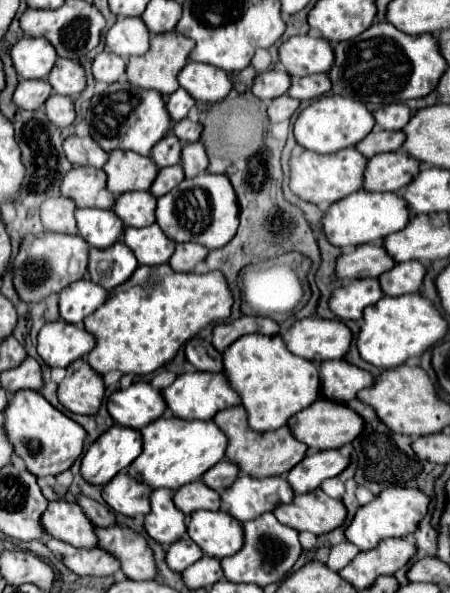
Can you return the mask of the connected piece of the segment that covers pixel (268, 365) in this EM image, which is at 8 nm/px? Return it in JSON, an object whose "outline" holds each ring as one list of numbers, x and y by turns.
{"outline":[[248,334,238,338,224,352,224,374,238,392,240,404,248,414,248,426,254,432,268,432,284,426,290,416,310,406,320,394,318,366,306,358,292,356,280,336]]}

